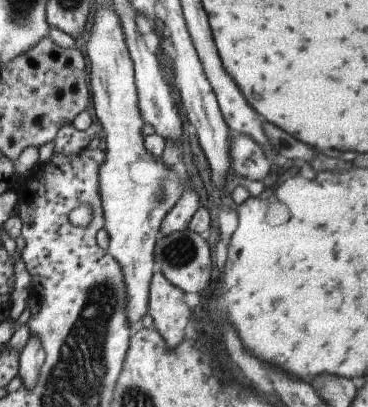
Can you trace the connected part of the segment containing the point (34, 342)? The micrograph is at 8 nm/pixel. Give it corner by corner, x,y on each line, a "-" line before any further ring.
29,337
24,349
19,352
18,373
16,373
24,389
28,389
28,391
34,389
44,358
40,341
36,337

